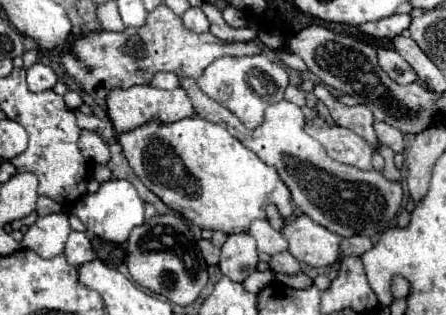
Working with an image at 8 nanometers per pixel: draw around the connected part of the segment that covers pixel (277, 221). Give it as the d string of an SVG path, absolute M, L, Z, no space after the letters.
M269 204L269 208L267 208L267 220L269 220L269 224L273 228L283 228L285 226L285 218L277 212L275 204Z

